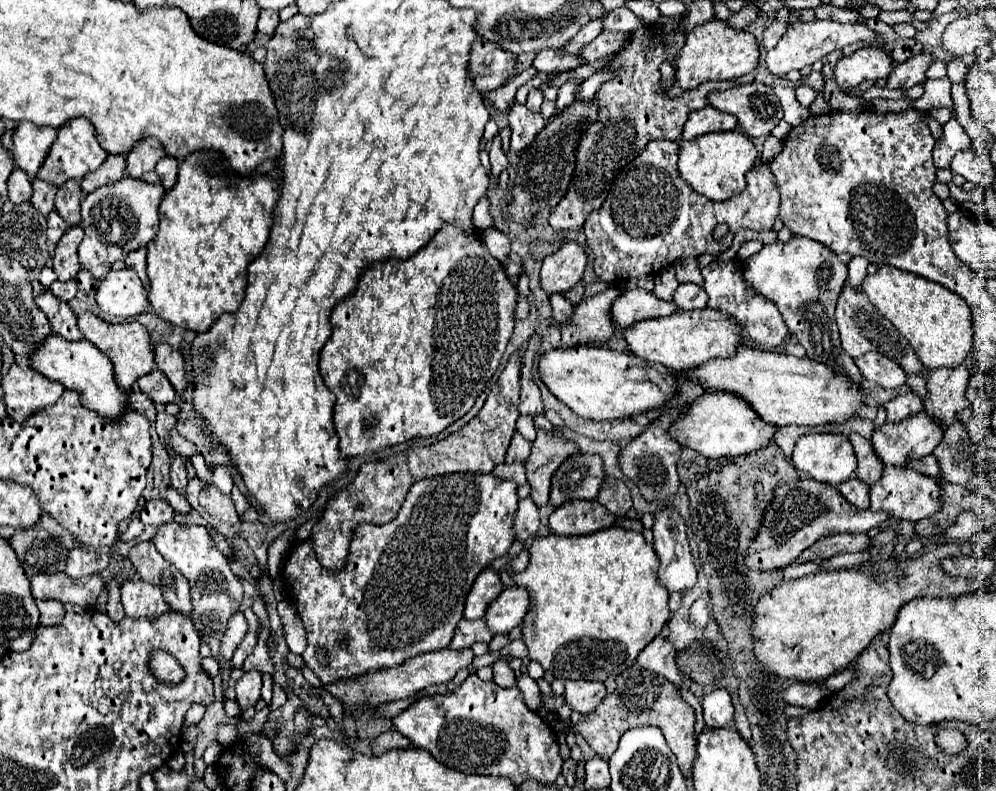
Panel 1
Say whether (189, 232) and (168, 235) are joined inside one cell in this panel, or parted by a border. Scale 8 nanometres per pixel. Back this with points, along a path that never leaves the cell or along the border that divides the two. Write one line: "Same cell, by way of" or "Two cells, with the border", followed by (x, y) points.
Same cell, by way of (178, 235)

